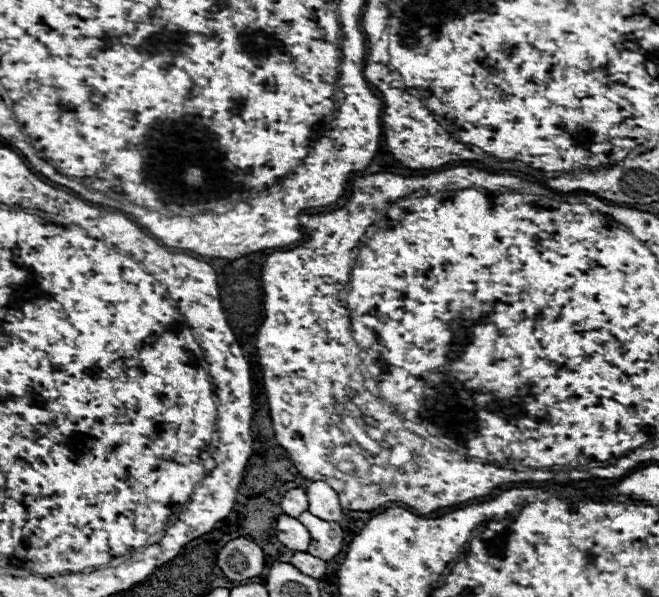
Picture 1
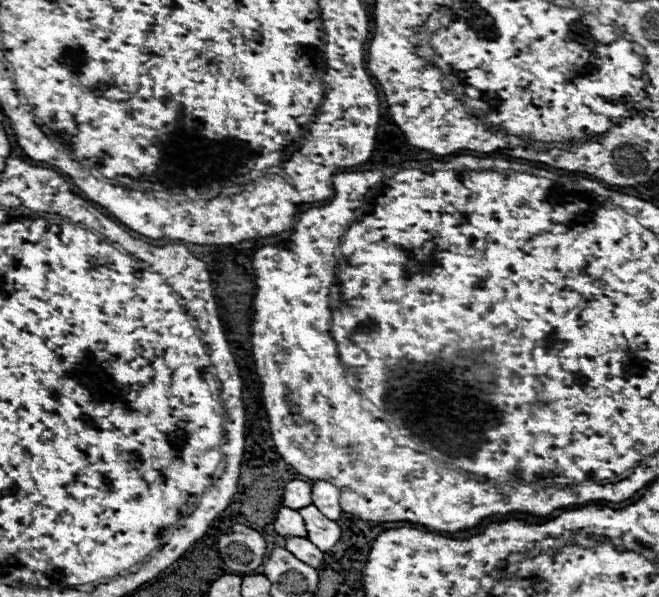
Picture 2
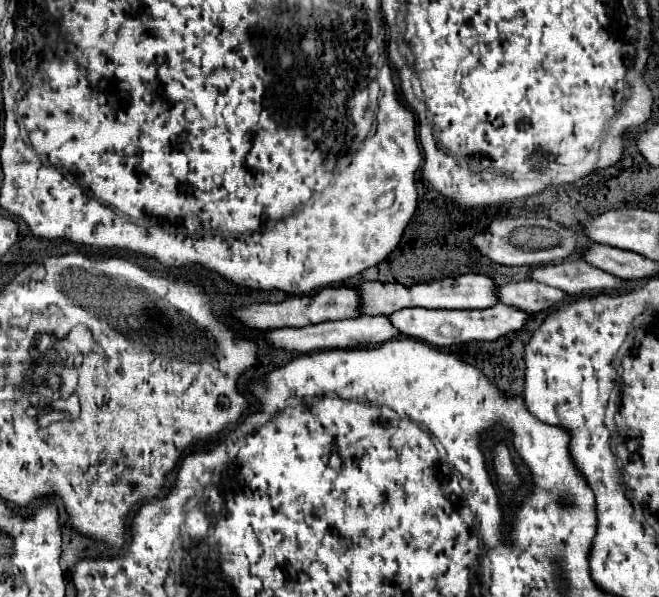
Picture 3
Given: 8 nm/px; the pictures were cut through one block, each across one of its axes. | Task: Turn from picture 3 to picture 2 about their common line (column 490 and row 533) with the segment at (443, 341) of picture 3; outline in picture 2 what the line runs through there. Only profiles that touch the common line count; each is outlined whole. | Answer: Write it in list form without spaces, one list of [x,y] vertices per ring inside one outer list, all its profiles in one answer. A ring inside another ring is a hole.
[[[306,506],[302,510],[298,510],[304,518],[304,524],[306,524],[306,534],[308,534],[308,540],[318,546],[322,552],[330,550],[338,538],[340,538],[340,526],[326,518],[316,506]]]

